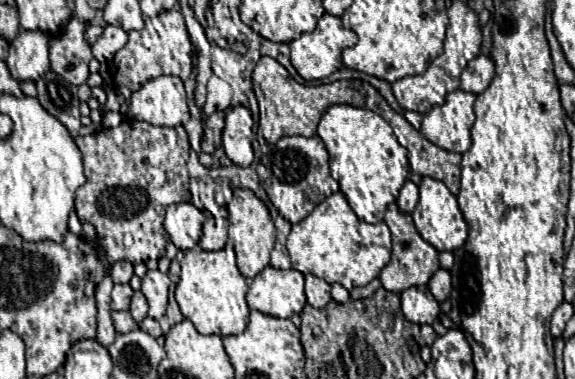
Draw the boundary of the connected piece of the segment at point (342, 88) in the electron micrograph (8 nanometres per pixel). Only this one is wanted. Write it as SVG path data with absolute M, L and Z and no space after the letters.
M262 57L252 74L252 84L259 107L260 131L268 143L286 135L312 137L324 111L334 103L354 105L352 81L334 81L328 85L302 85L272 57Z

